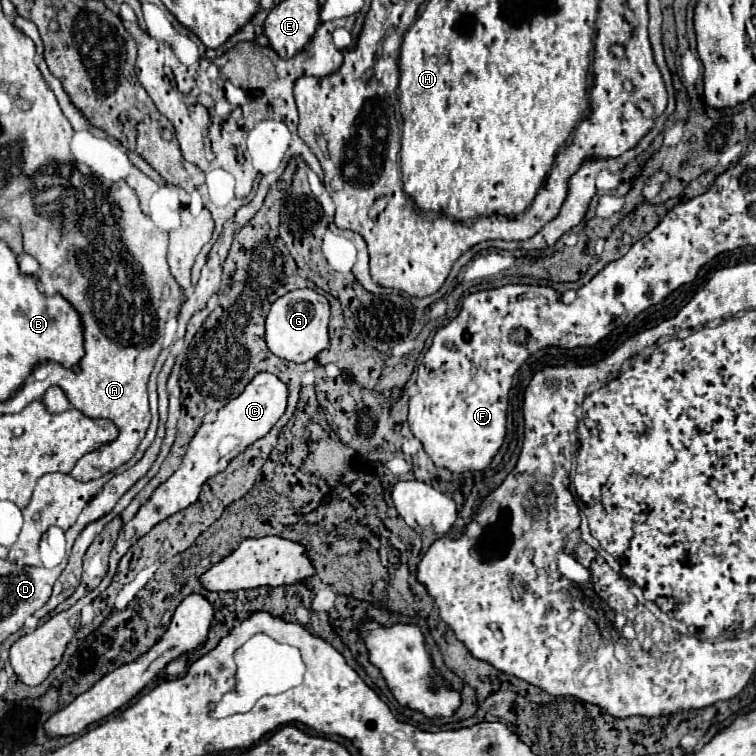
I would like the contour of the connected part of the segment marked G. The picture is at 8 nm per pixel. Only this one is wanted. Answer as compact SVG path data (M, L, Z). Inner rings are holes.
M311 288L287 292L285 296L277 298L271 304L271 310L267 314L267 320L265 320L267 348L283 360L297 362L297 364L307 362L315 358L329 344L327 322L329 322L329 302L325 296L317 294Z

